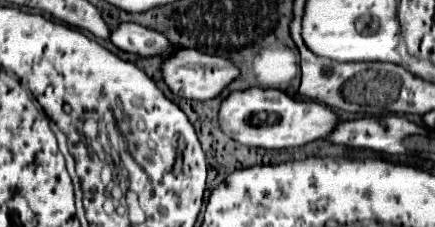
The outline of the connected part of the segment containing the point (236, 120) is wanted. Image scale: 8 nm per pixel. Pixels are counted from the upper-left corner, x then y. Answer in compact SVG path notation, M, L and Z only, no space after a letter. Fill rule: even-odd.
M252 87L230 93L220 107L220 129L234 141L250 147L288 149L326 139L336 129L340 115L318 101L298 101L280 89Z

